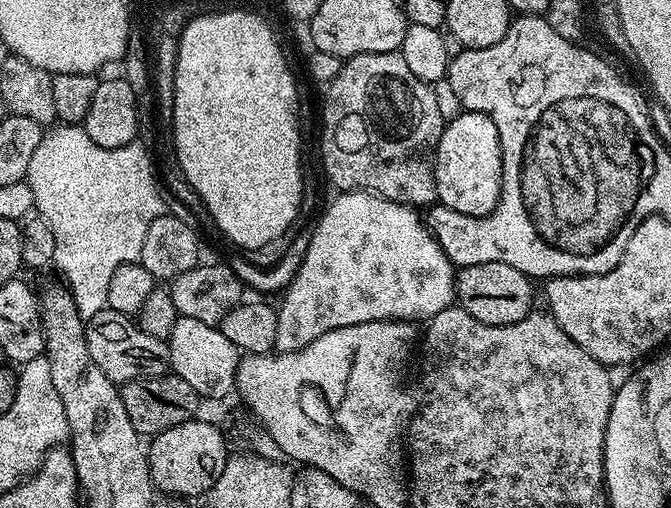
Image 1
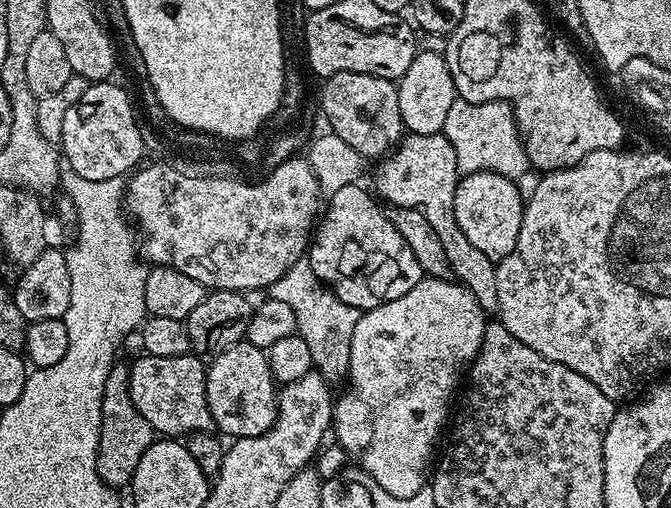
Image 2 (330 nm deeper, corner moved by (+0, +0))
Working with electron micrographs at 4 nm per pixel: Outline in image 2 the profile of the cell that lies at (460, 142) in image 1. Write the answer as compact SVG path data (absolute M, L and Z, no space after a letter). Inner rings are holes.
M475 172L469 176L459 177L454 194L454 218L458 218L458 226L462 226L462 234L470 238L482 254L499 262L510 250L514 250L514 242L518 242L518 230L522 226L525 197L520 196L517 181L509 176L493 172Z

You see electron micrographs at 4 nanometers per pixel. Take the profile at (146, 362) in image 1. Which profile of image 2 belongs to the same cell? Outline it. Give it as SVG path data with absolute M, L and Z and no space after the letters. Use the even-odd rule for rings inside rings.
M140 354L128 370L130 398L134 398L138 414L150 422L153 433L161 437L187 438L193 432L212 432L214 425L206 400L207 373L205 361L195 354L178 358Z

